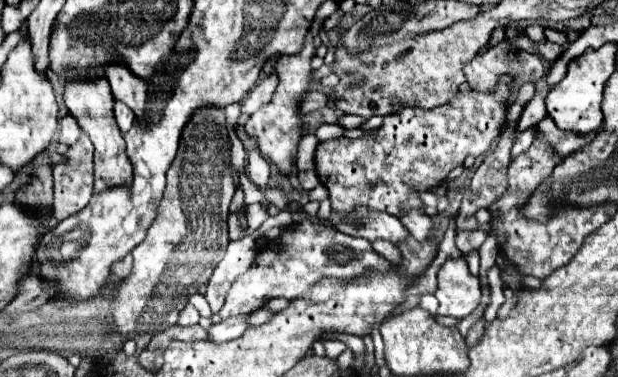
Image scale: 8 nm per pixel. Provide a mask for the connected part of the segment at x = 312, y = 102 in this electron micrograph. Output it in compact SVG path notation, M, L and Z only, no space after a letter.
M309 92L309 97L305 97L305 101L301 101L301 115L321 109L329 103L329 97L323 92Z

